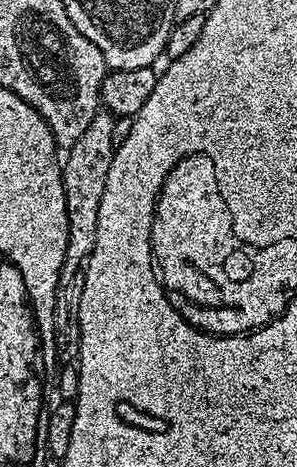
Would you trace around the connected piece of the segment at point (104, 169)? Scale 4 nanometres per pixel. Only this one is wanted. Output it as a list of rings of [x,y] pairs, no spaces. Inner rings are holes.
[[[100,110],[88,124],[80,139],[67,149],[63,159],[62,183],[64,184],[65,208],[68,215],[68,245],[61,264],[57,290],[62,290],[64,282],[79,277],[83,264],[95,247],[97,225],[99,224],[100,202],[108,180],[116,147],[112,144],[114,116],[109,111]]]

